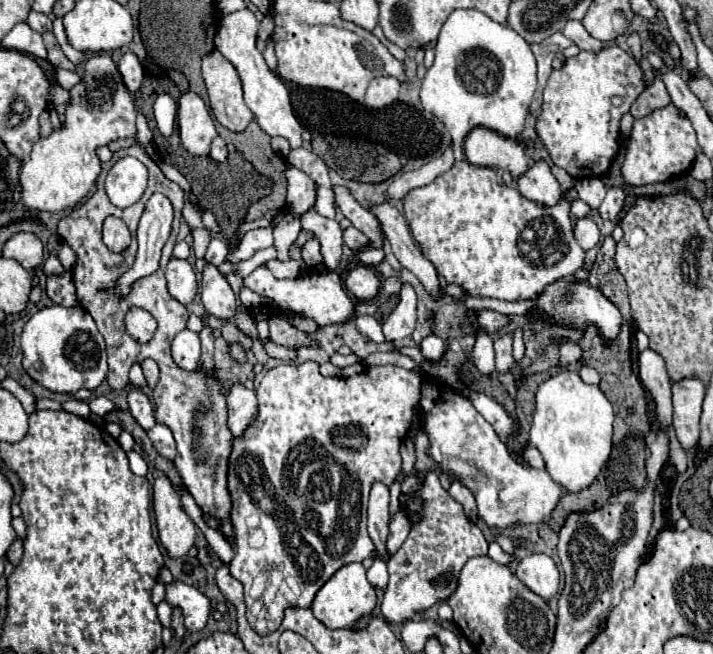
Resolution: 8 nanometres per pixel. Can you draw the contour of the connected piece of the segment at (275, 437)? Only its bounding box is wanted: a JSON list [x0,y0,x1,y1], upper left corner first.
[227,362,421,634]

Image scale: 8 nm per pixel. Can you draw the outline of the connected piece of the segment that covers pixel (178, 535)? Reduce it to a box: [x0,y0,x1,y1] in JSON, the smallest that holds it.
[153,476,195,556]

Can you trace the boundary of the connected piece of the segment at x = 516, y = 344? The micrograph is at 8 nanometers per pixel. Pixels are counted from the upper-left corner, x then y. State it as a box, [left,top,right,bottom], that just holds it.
[513,328,525,362]

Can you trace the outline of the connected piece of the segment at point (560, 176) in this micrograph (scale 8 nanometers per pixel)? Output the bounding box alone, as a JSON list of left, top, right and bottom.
[551,166,573,192]

